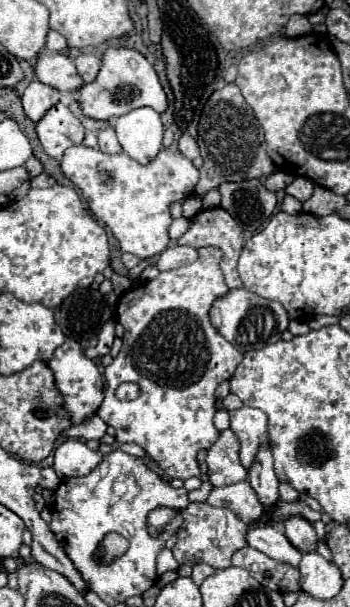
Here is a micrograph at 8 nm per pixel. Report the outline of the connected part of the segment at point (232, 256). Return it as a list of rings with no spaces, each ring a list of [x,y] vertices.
[[[222,207],[198,211],[190,221],[188,231],[178,239],[178,245],[220,247],[224,253],[222,273],[226,277],[228,287],[230,289],[242,287],[242,281],[236,271],[236,263],[238,263],[240,251],[244,247],[244,235],[242,235],[240,225],[234,221],[234,217],[228,211],[224,211]]]

